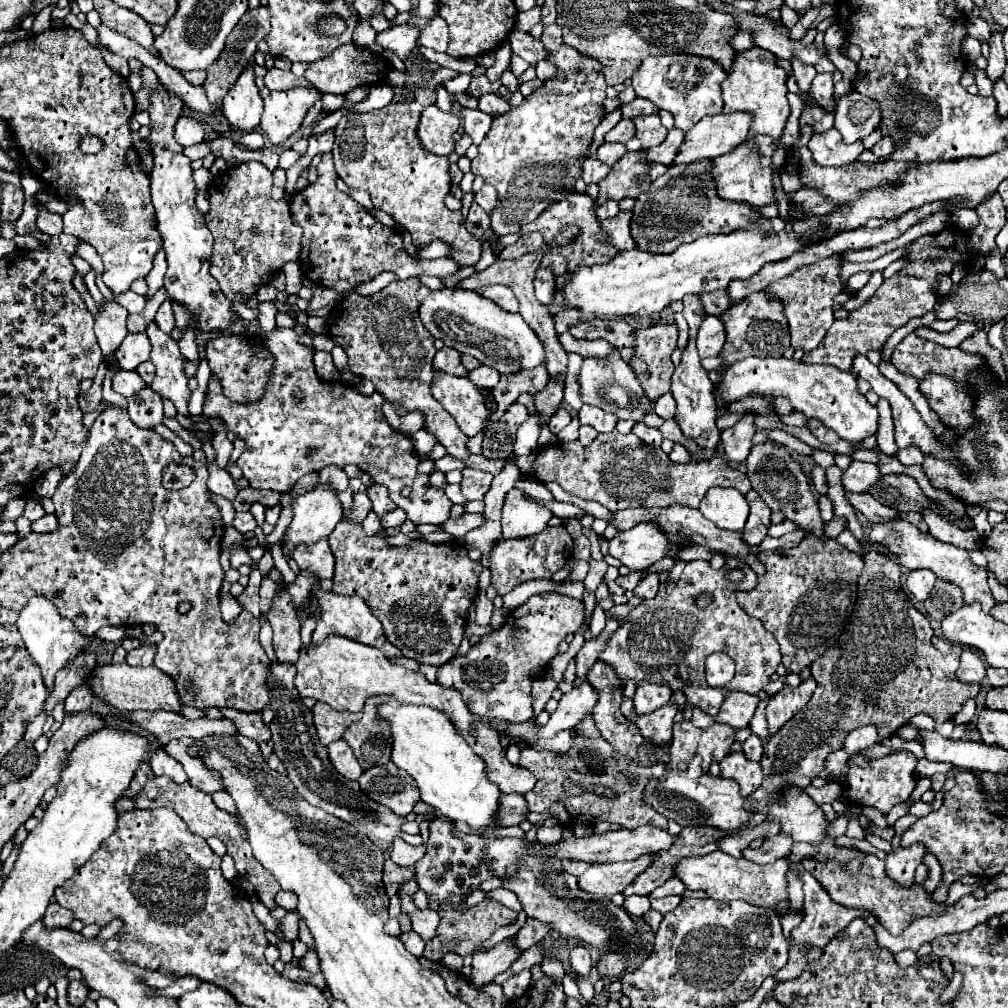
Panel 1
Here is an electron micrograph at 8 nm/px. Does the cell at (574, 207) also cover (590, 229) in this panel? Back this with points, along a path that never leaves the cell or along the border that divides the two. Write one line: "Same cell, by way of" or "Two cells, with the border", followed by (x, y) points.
Same cell, by way of (587, 216)

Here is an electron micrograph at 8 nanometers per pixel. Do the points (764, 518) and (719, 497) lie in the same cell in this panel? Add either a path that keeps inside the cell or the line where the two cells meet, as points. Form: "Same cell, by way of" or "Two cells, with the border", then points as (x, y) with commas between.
Two cells, with the border (743, 530), (746, 520), (749, 516), (749, 504), (746, 500), (745, 495)

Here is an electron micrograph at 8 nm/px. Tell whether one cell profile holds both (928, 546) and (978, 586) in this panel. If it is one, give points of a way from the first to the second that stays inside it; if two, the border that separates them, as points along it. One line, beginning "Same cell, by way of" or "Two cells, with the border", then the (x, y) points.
Same cell, by way of (954, 567)

